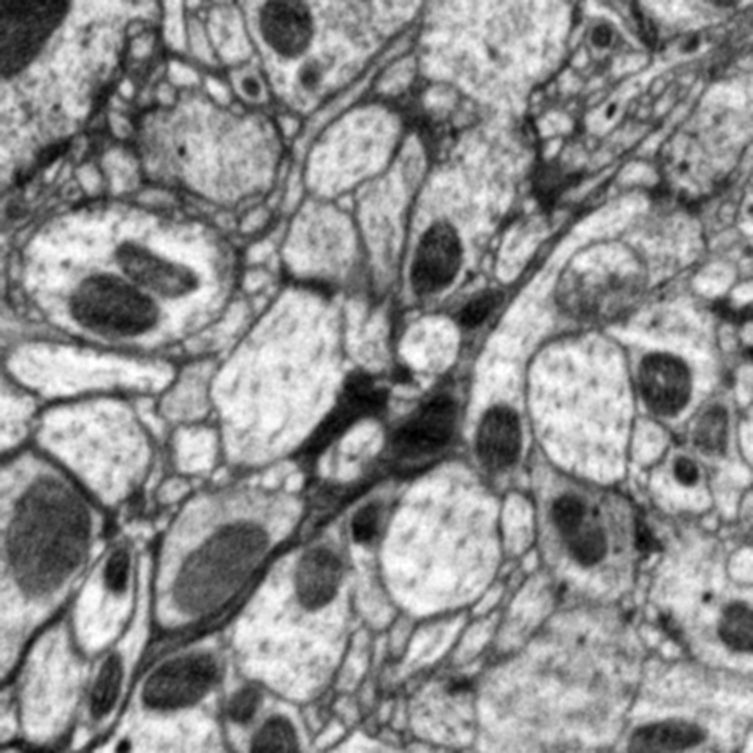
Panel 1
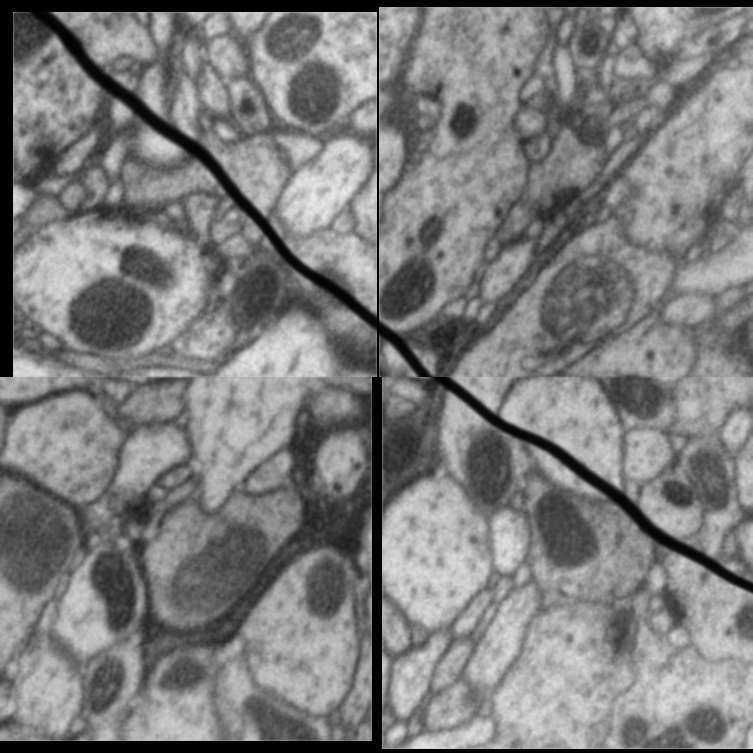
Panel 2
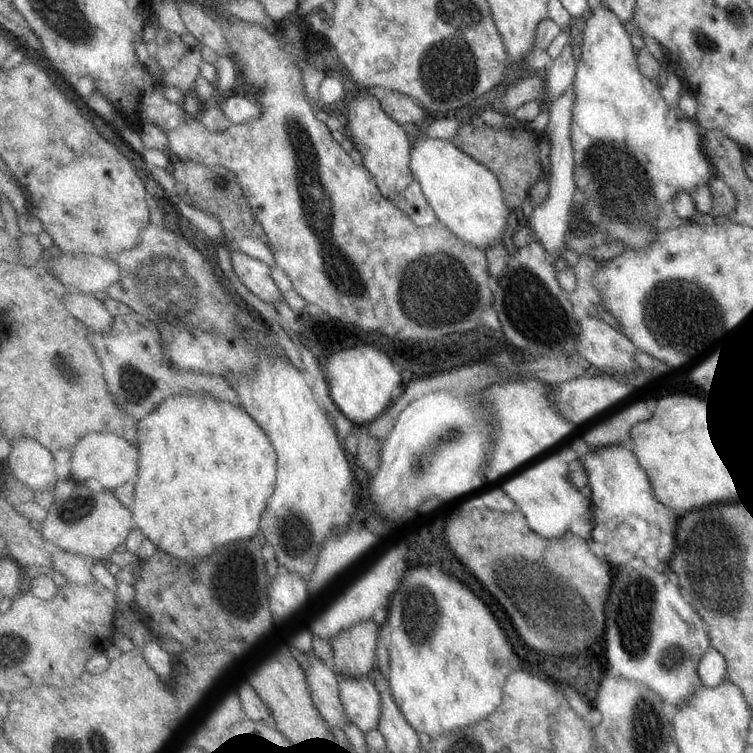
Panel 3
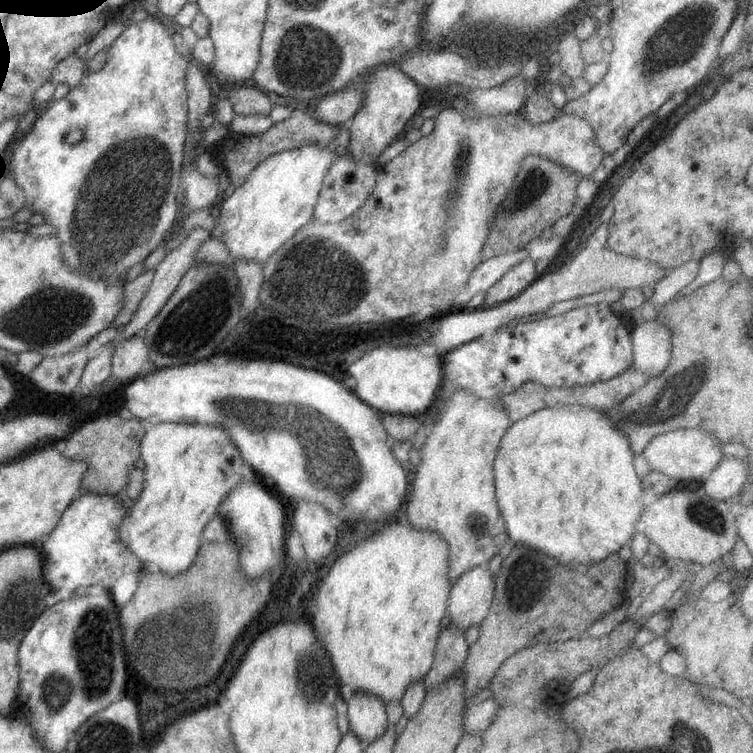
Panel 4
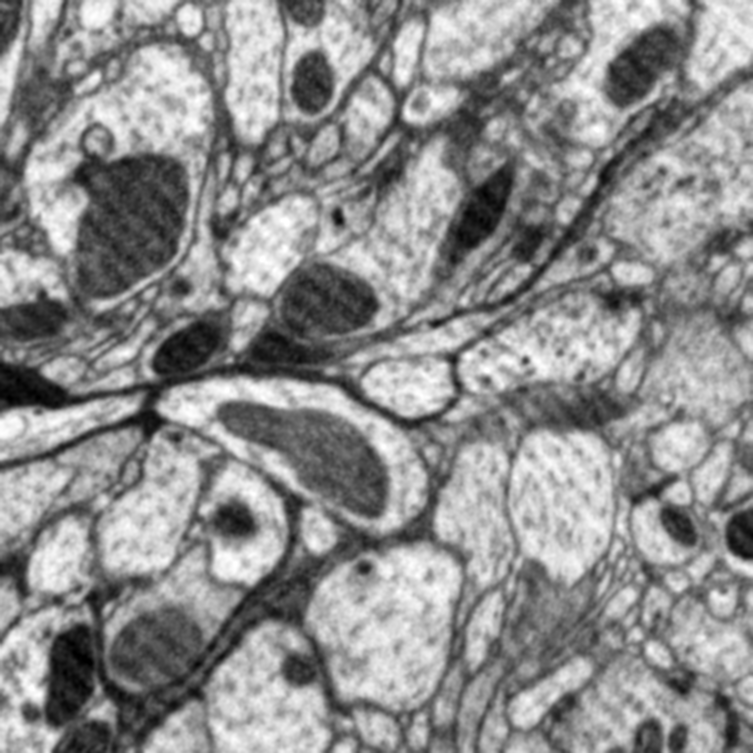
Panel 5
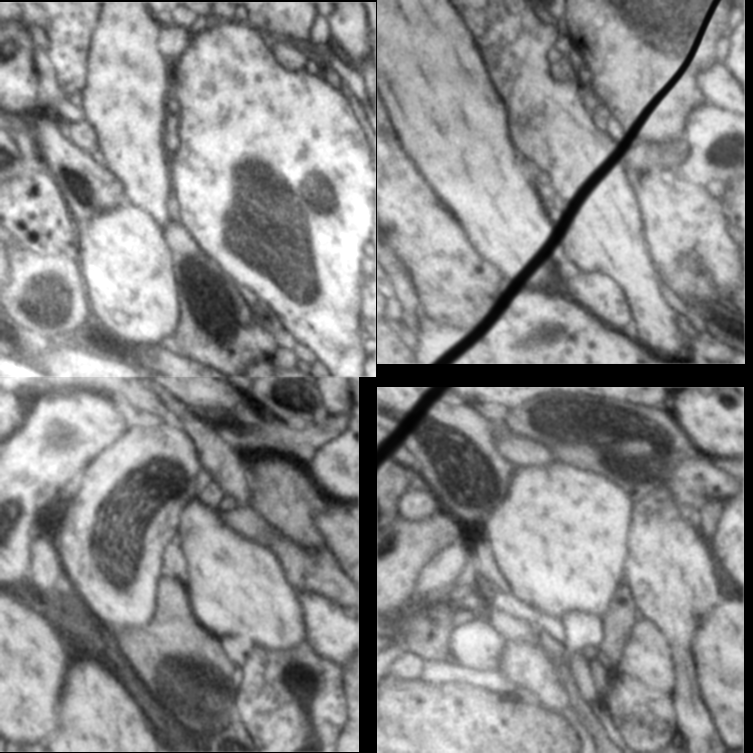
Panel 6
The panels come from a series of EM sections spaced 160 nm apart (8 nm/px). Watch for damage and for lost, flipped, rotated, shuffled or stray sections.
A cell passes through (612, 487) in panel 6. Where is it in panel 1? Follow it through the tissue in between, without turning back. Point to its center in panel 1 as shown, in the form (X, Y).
(582, 400)

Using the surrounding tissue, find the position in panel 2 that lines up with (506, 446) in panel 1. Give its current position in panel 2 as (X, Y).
(504, 442)

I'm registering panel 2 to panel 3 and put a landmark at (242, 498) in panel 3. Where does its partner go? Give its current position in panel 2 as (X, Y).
(539, 461)

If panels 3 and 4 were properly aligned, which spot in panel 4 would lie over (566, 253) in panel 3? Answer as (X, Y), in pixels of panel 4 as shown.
(181, 248)

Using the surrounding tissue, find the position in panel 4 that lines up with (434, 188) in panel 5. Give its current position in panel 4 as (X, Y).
(448, 184)

